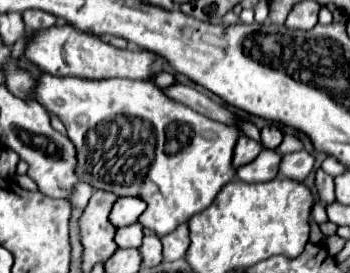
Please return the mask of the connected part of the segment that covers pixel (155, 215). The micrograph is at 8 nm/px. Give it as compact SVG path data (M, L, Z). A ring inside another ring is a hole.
M43 74L33 96L65 124L71 142L77 146L77 176L93 188L109 190L117 196L143 198L149 208L141 214L139 222L157 232L159 238L173 232L179 224L185 224L193 214L205 210L215 200L217 192L235 178L233 148L239 138L239 130L213 122L181 102L173 102L173 98L167 98L151 80L81 80ZM125 120L135 120L135 140L131 130L119 134L117 126L121 128Z

